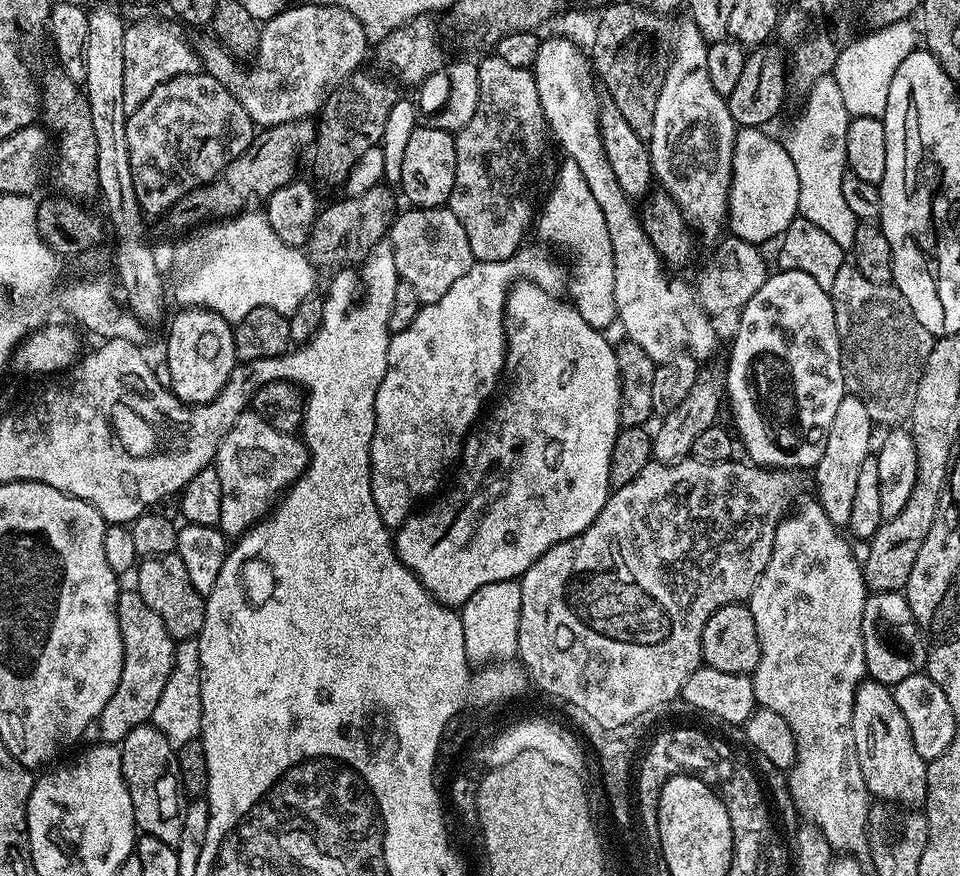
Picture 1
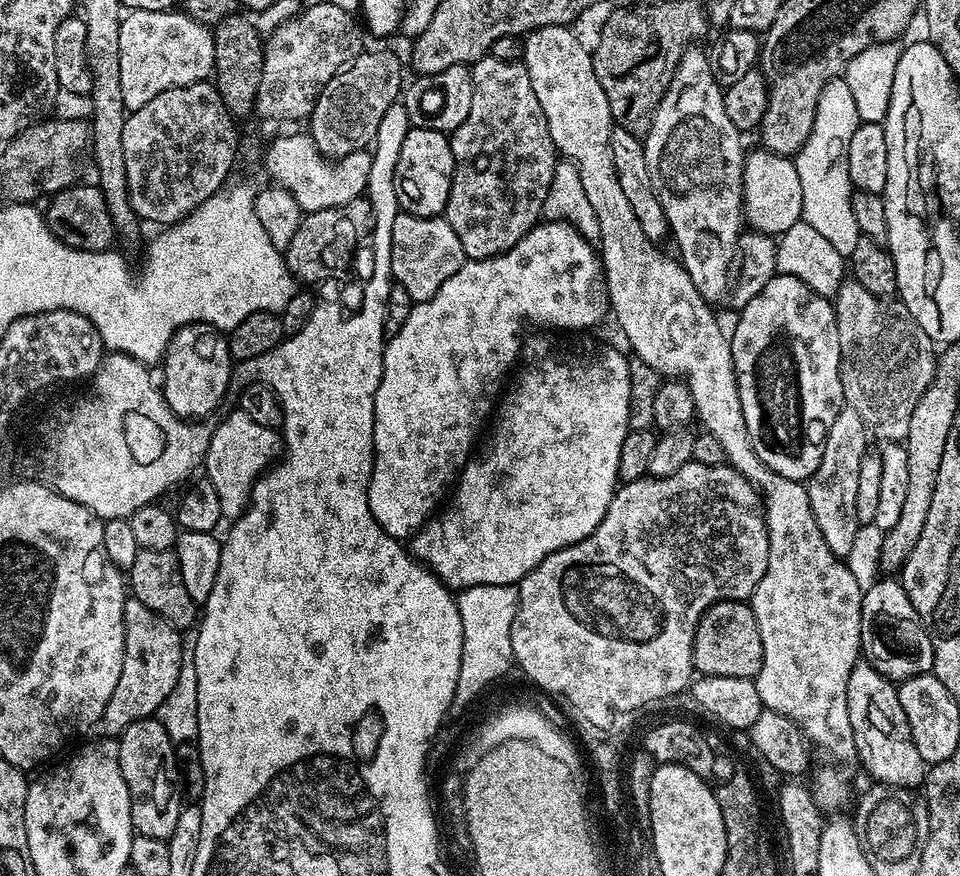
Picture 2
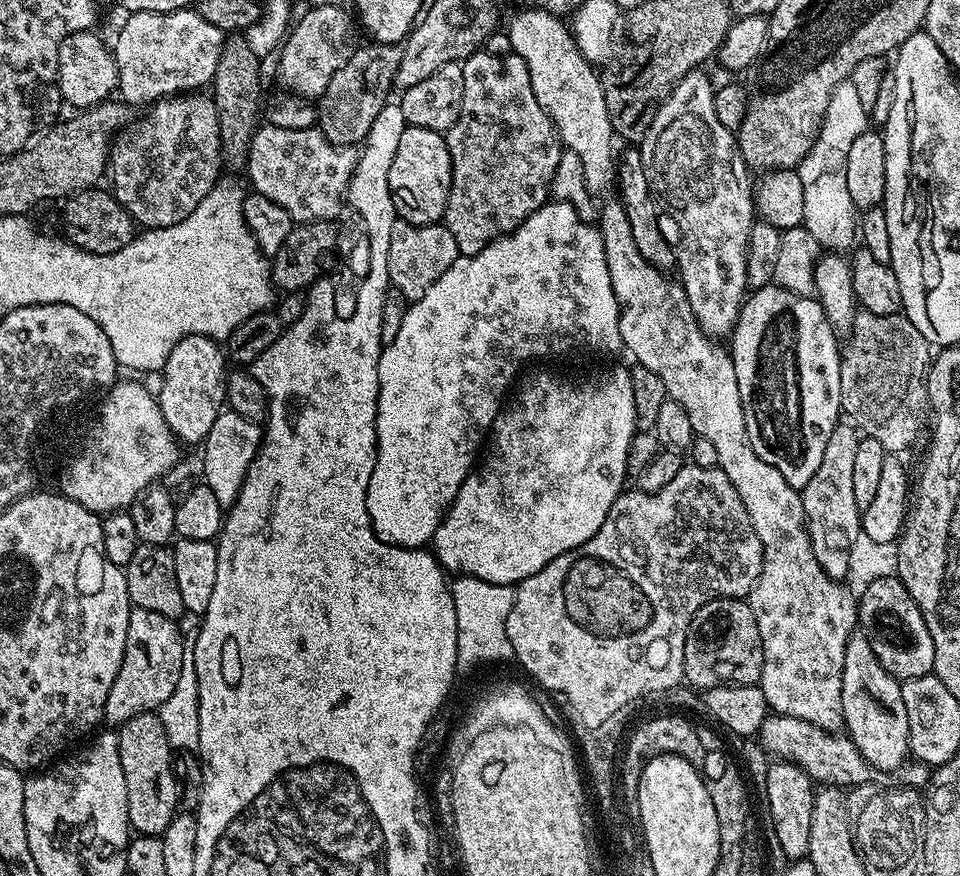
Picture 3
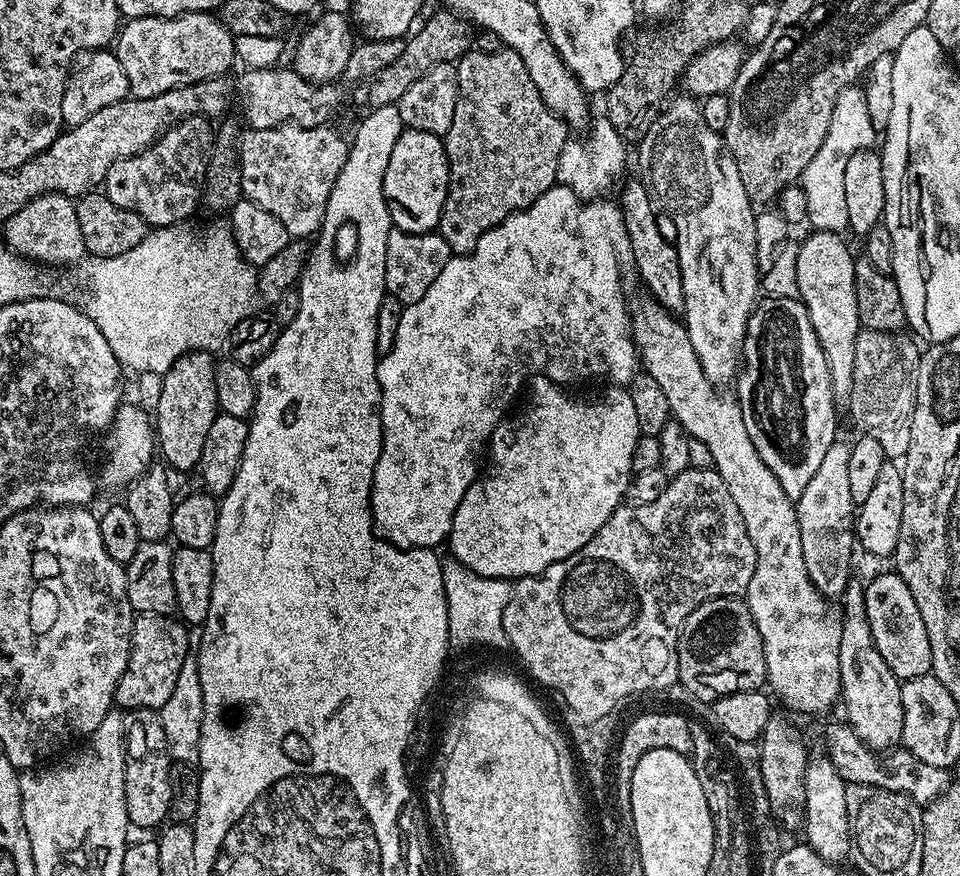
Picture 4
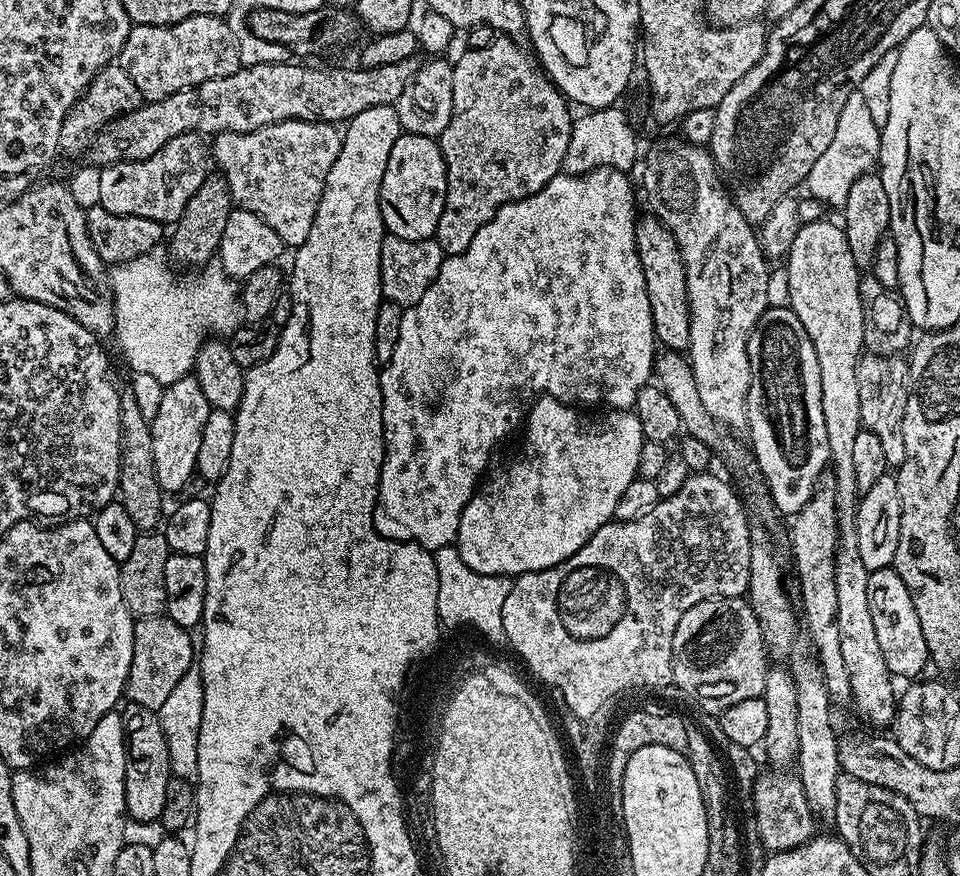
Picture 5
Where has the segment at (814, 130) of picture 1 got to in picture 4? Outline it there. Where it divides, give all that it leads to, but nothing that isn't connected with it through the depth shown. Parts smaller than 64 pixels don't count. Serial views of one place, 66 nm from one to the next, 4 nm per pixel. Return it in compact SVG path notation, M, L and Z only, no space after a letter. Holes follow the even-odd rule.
M852 85L842 90L835 99L834 111L831 114L830 126L826 141L818 153L810 160L800 179L800 187L806 196L807 223L818 232L843 233L848 226L846 218L846 193L843 179L846 163L855 151L871 147L878 134L873 130L868 108L866 106L865 89Z

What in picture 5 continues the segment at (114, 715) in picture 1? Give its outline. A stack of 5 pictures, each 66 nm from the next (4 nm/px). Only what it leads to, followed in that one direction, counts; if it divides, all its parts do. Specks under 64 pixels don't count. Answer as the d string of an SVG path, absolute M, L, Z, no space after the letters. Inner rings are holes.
M167 614L139 617L134 623L134 658L130 662L127 699L138 706L160 709L193 661L189 629L178 626Z

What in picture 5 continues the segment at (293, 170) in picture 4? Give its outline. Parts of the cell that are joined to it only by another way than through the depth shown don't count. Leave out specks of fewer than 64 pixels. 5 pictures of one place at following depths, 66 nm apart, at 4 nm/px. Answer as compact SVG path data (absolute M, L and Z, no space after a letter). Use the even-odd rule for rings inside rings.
M283 120L277 124L270 126L262 126L253 132L222 132L215 137L216 140L211 141L210 156L216 159L219 175L224 177L224 181L228 184L228 189L232 195L232 203L237 208L244 208L247 212L253 212L262 218L262 222L266 222L266 226L270 226L274 230L274 234L278 234L278 238L282 238L282 242L292 250L300 247L302 242L306 242L306 238L310 234L310 226L314 226L314 214L318 214L318 202L322 198L322 190L326 182L326 174L330 174L330 166L334 166L334 158L338 158L340 153L340 141L342 132L337 125L327 124L321 120Z

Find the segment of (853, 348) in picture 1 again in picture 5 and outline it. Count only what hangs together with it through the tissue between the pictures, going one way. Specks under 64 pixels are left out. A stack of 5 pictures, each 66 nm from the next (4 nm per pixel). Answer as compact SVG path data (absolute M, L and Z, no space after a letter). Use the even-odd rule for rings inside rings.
M861 355L858 362L858 406L860 423L881 440L886 462L899 466L906 458L906 442L902 442L902 418L908 401L908 364L900 356Z

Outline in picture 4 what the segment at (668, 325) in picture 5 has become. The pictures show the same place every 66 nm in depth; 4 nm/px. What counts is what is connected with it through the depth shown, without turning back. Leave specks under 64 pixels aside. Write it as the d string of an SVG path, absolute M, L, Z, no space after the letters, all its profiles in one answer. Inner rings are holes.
M639 179L632 180L618 195L620 213L624 219L624 236L628 248L632 251L632 260L636 263L636 268L640 271L640 276L644 279L644 284L649 288L651 299L667 308L669 312L676 314L683 309L684 291L682 290L682 270L678 262L676 245L671 239L664 237L664 232L660 229L662 225L658 209L652 202L652 195L648 193L647 184Z

